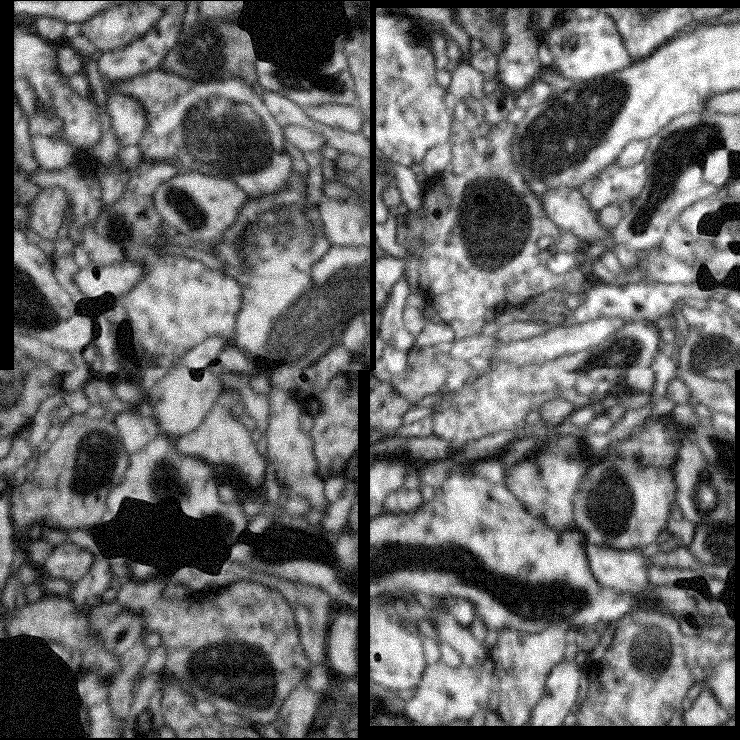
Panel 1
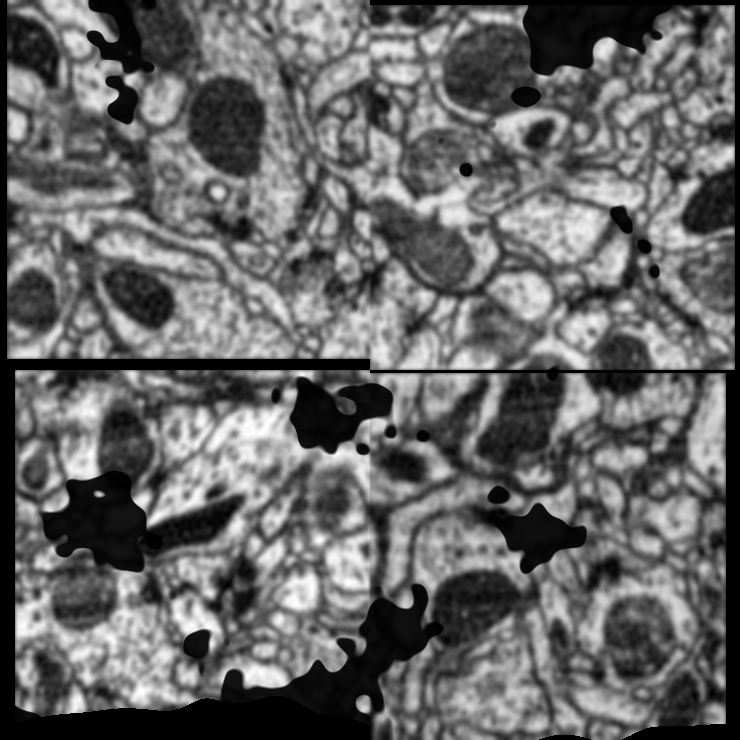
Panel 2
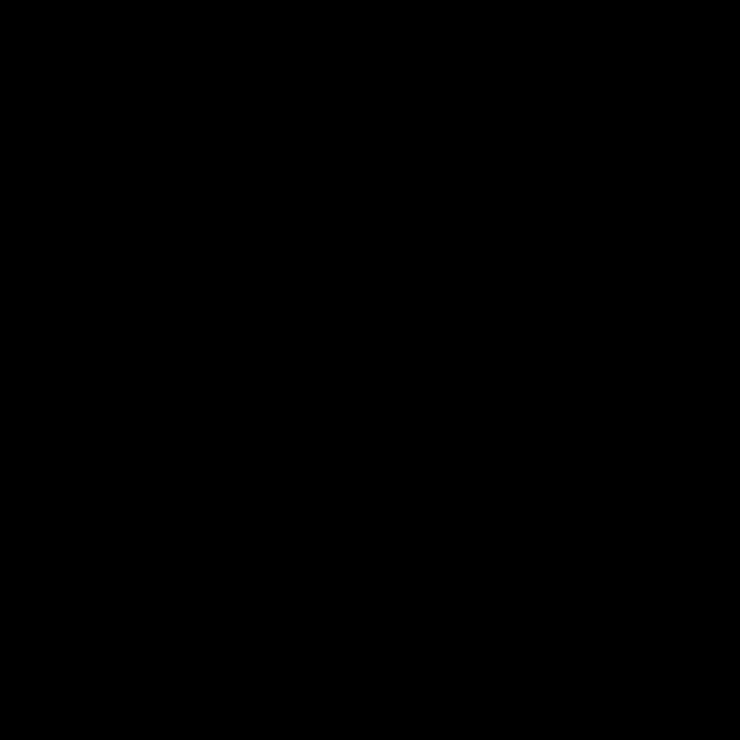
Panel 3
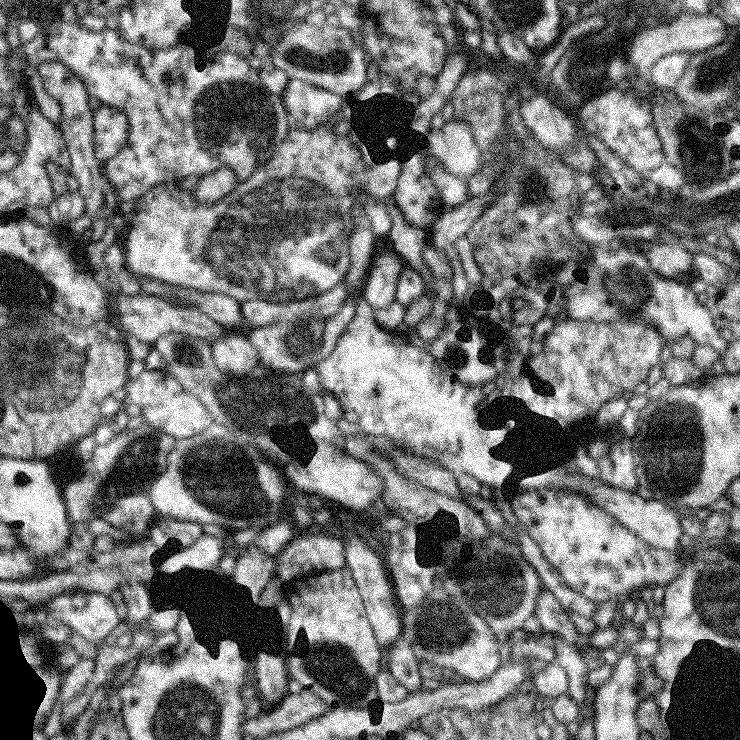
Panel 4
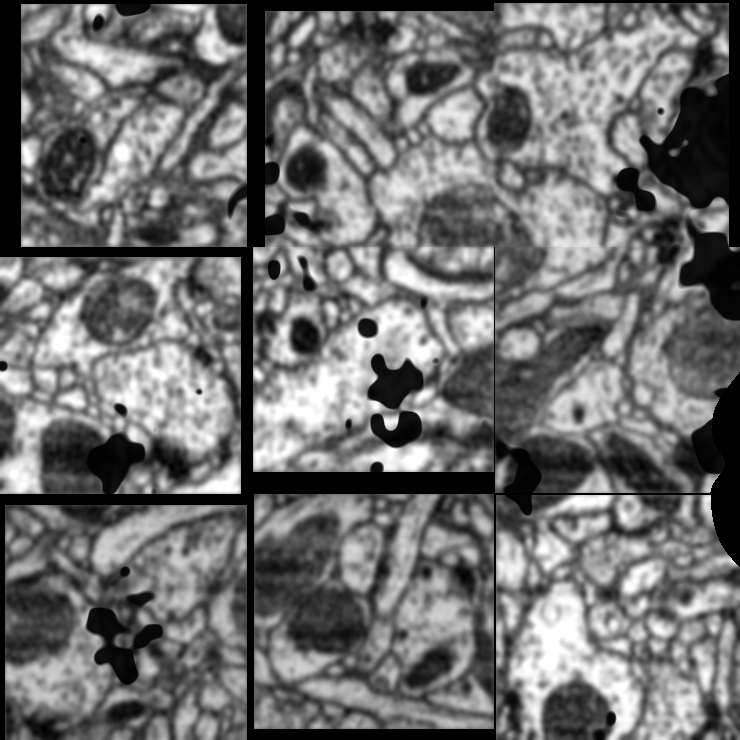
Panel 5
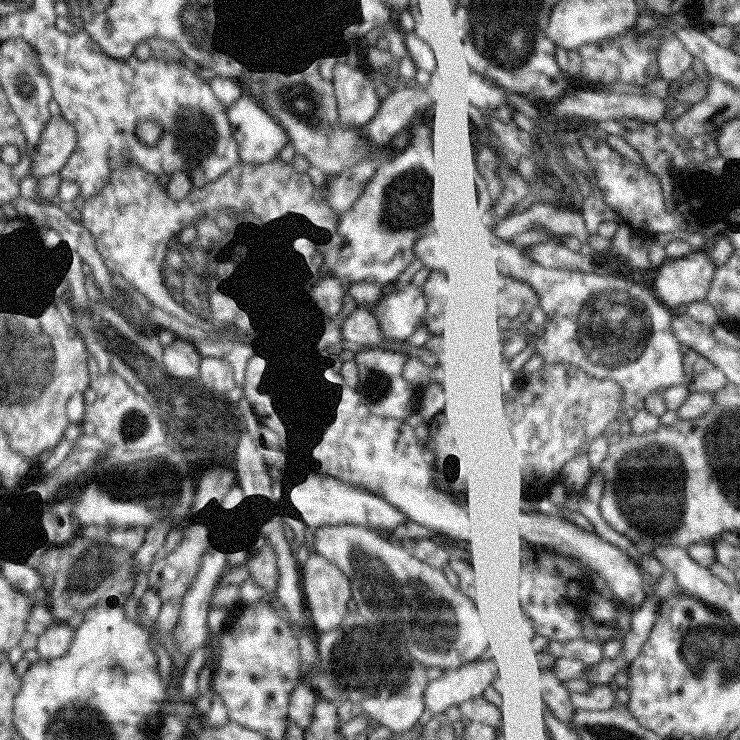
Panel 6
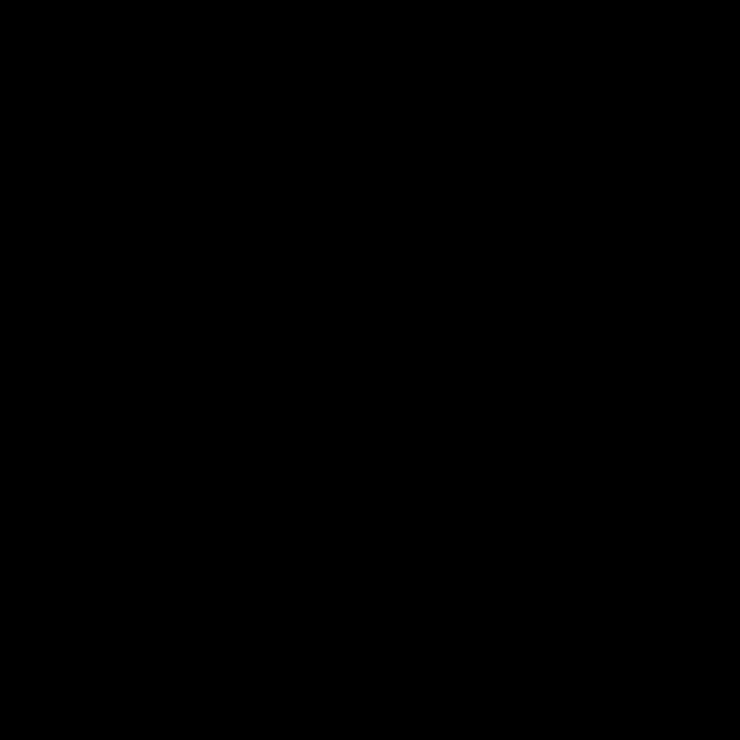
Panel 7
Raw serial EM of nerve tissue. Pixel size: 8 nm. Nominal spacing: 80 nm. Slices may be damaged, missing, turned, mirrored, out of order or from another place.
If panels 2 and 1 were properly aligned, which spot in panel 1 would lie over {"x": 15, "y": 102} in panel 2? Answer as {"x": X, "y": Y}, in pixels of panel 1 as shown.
{"x": 701, "y": 195}

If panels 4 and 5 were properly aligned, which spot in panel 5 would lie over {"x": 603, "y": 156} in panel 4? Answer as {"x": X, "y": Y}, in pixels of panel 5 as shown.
{"x": 163, "y": 170}

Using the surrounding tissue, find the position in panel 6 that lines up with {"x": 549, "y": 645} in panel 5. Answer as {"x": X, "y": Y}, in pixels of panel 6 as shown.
{"x": 112, "y": 659}

